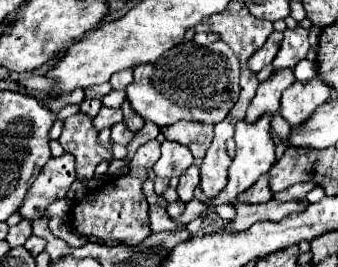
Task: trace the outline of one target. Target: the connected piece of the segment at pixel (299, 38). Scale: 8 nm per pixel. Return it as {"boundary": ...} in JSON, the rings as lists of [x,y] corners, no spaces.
{"boundary":[[[297,26],[293,30],[285,30],[285,40],[275,56],[275,60],[271,62],[271,66],[275,70],[281,70],[281,68],[295,68],[299,60],[303,60],[307,56],[307,50],[309,50],[309,30]]]}

